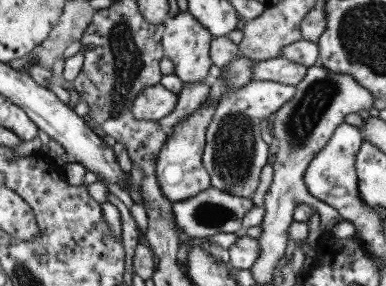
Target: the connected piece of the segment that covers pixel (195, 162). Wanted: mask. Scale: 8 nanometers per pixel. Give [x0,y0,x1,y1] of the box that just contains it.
[154,102,215,202]

